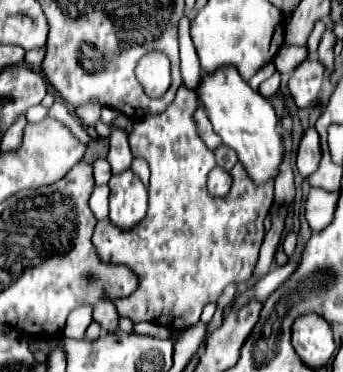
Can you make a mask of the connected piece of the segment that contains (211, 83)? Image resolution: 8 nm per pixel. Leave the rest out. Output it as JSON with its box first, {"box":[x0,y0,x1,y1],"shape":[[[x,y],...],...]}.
{"box":[197,67,285,185],"shape":[[[233,67],[219,69],[215,75],[205,75],[197,93],[207,109],[215,133],[221,137],[223,145],[237,153],[239,163],[245,167],[253,183],[263,185],[267,181],[275,181],[279,175],[279,165],[285,159],[285,143],[277,129],[279,115],[275,113],[271,101],[257,95]]]}

